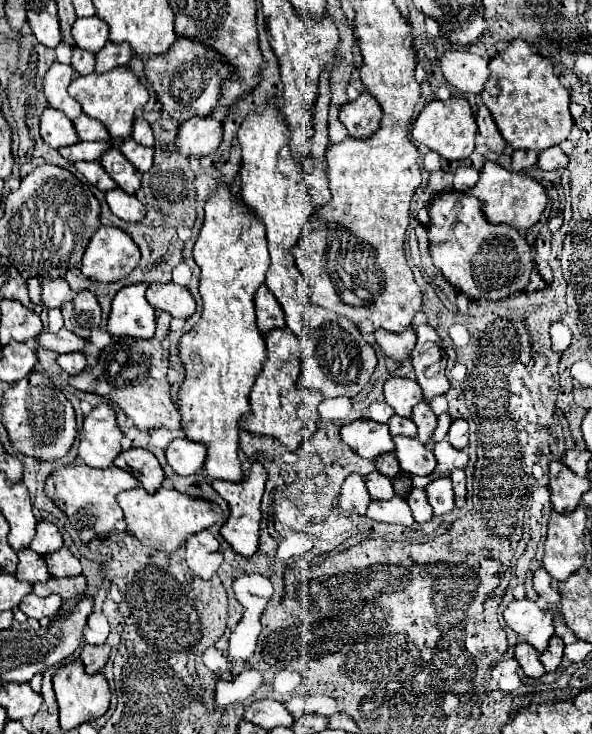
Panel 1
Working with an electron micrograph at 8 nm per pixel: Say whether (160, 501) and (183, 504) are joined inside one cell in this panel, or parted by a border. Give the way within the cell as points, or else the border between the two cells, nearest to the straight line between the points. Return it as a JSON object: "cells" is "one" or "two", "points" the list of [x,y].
{"cells":"one","points":[[171,503]]}

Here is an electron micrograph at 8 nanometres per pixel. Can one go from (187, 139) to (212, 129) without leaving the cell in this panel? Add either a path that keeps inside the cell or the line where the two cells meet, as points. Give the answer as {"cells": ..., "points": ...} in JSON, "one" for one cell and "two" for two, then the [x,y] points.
{"cells":"one","points":[[199,131]]}

